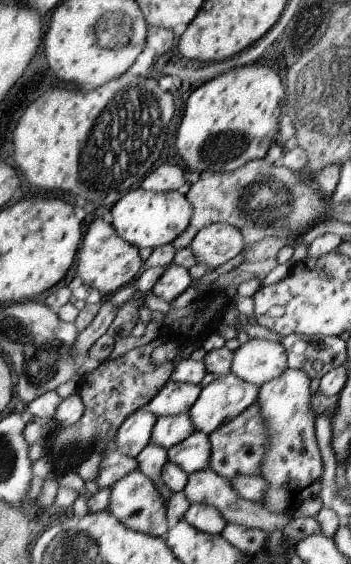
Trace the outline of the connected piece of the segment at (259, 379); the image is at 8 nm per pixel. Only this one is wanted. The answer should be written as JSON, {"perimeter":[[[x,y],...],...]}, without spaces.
{"perimeter":[[[249,339],[233,352],[233,374],[255,384],[258,389],[288,368],[285,347],[279,342]]]}

